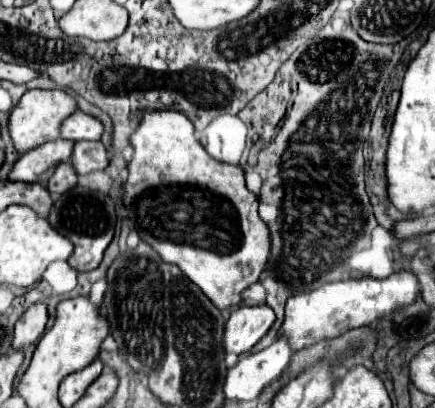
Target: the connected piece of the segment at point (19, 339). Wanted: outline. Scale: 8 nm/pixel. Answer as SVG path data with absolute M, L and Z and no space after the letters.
M46 302L32 304L14 326L12 348L20 350L20 348L26 348L28 344L32 344L32 340L38 340L46 328L46 322L48 322Z

